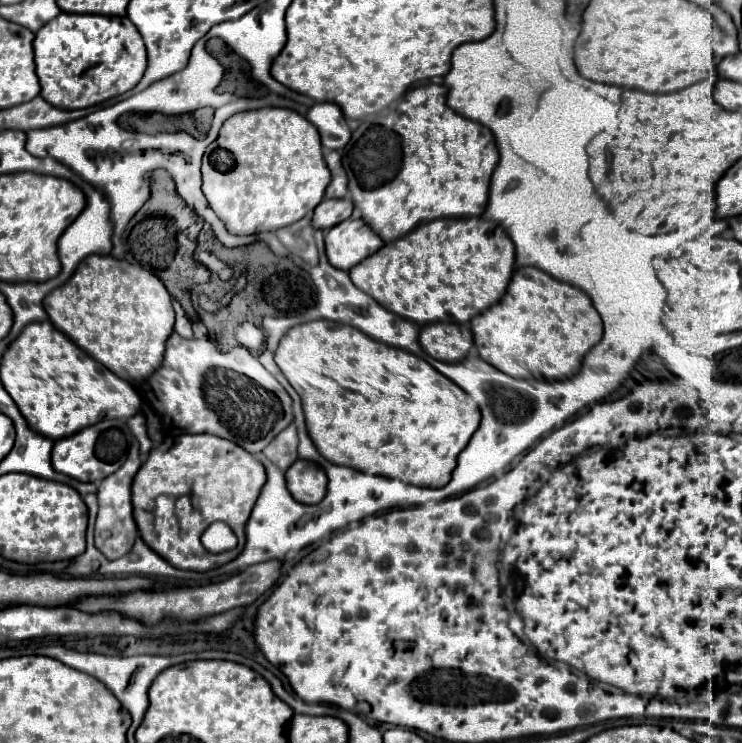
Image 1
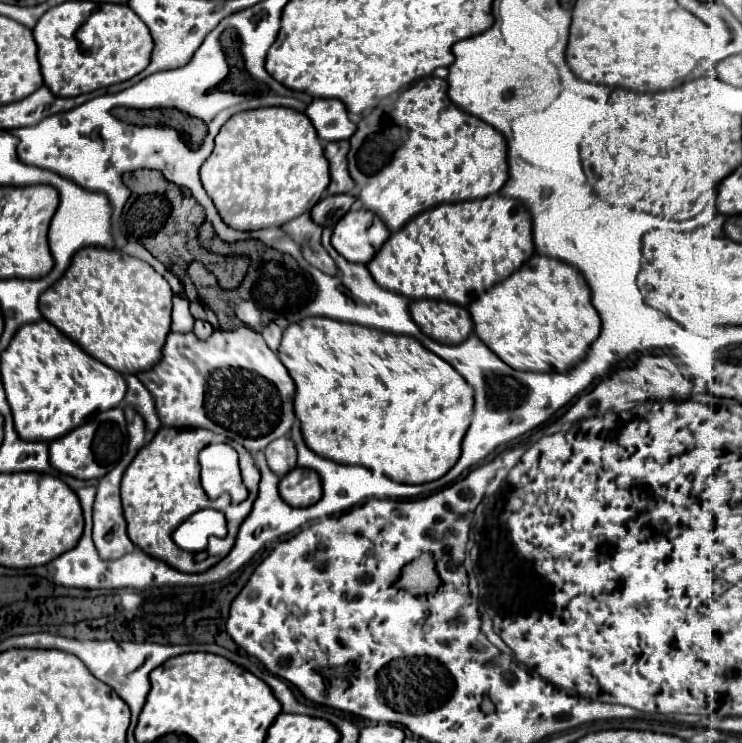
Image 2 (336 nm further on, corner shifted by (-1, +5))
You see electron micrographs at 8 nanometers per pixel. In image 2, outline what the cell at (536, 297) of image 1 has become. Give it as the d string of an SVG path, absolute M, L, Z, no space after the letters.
M534 255L510 279L494 285L468 305L478 337L512 369L566 373L576 367L600 335L600 317L590 303L590 287L578 269L558 259Z

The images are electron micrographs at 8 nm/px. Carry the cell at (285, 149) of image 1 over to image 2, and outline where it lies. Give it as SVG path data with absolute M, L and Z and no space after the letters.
M262 107L236 113L222 125L220 133L216 135L216 147L212 155L200 167L200 179L224 223L234 229L252 231L280 227L282 223L310 211L310 207L314 207L314 203L318 203L326 191L330 173L314 125L304 113L288 107Z

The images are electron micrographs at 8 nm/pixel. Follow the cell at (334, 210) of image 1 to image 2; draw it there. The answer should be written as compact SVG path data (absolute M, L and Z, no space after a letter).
M326 195L314 205L310 217L322 227L334 227L348 213L354 201L354 195Z

